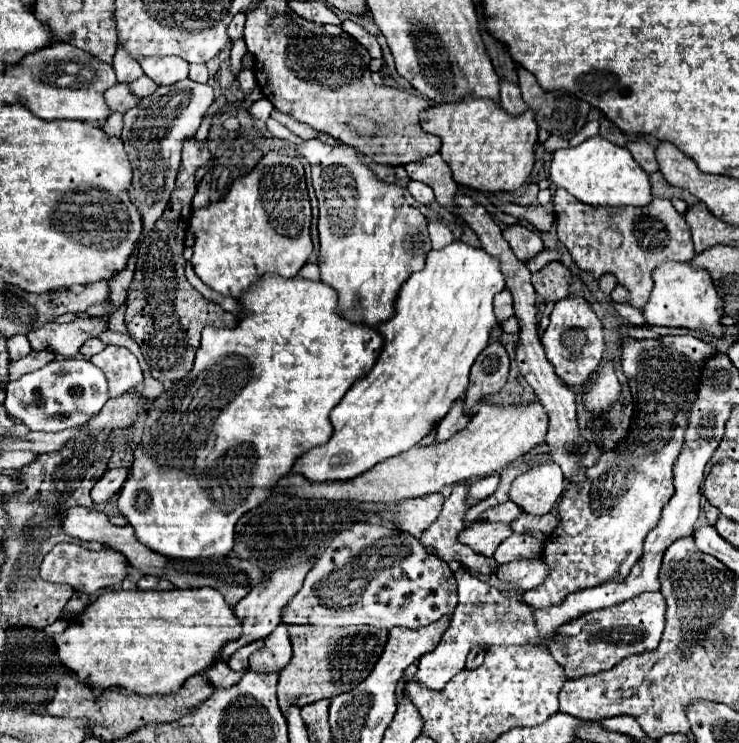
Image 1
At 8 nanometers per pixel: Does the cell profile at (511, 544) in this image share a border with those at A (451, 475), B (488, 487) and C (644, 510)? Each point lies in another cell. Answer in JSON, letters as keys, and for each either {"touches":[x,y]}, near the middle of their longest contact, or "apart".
{"A":"apart","B":"apart","C":{"touches":[542,548]}}

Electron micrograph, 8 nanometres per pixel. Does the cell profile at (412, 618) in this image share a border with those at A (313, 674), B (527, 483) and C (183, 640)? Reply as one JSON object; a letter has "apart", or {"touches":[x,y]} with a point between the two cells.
{"A":{"touches":[339,626]},"B":"apart","C":"apart"}

